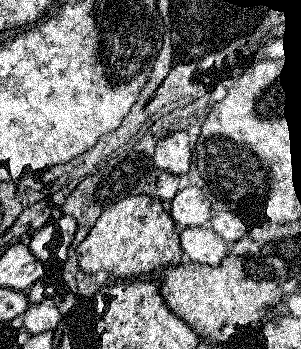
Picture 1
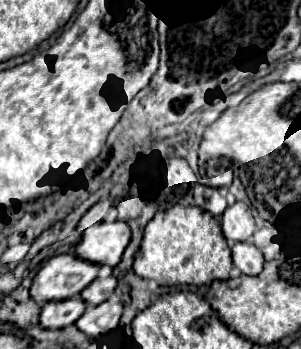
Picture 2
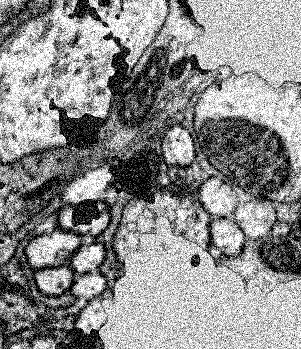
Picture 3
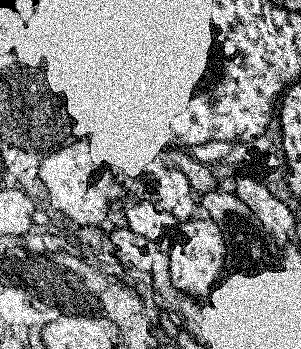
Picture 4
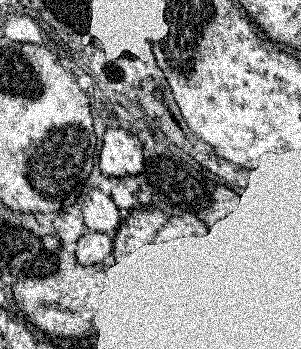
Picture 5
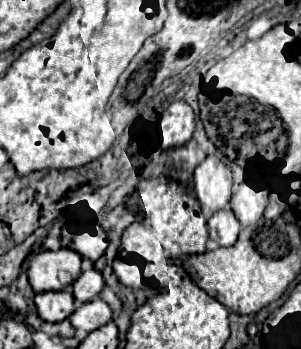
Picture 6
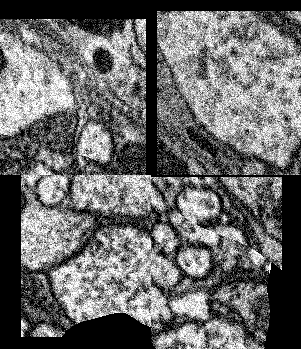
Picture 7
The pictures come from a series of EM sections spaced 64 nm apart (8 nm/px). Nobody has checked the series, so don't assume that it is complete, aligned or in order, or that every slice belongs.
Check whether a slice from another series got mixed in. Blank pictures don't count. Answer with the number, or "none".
4

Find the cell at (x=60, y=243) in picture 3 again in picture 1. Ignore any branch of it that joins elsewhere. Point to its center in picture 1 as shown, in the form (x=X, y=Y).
(x=14, y=269)

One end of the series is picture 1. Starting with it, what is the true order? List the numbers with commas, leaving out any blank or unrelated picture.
1, 5, 2, 7, 6, 3

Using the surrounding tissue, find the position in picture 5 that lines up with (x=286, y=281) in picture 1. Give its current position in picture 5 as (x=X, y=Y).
(x=14, y=274)

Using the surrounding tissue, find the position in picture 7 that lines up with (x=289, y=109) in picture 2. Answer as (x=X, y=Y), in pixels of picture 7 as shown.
(x=0, y=64)

